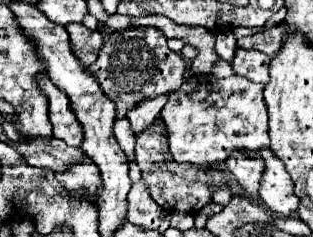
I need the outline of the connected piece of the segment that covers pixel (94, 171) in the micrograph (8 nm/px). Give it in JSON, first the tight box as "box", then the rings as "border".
{"box":[56,155,102,201],"border":[[[86,155],[80,161],[72,163],[66,171],[58,171],[56,173],[56,179],[64,187],[68,187],[68,191],[74,191],[76,187],[86,187],[86,191],[92,197],[92,201],[96,197],[98,183],[102,183],[100,181],[100,175],[98,175],[98,167]]]}

